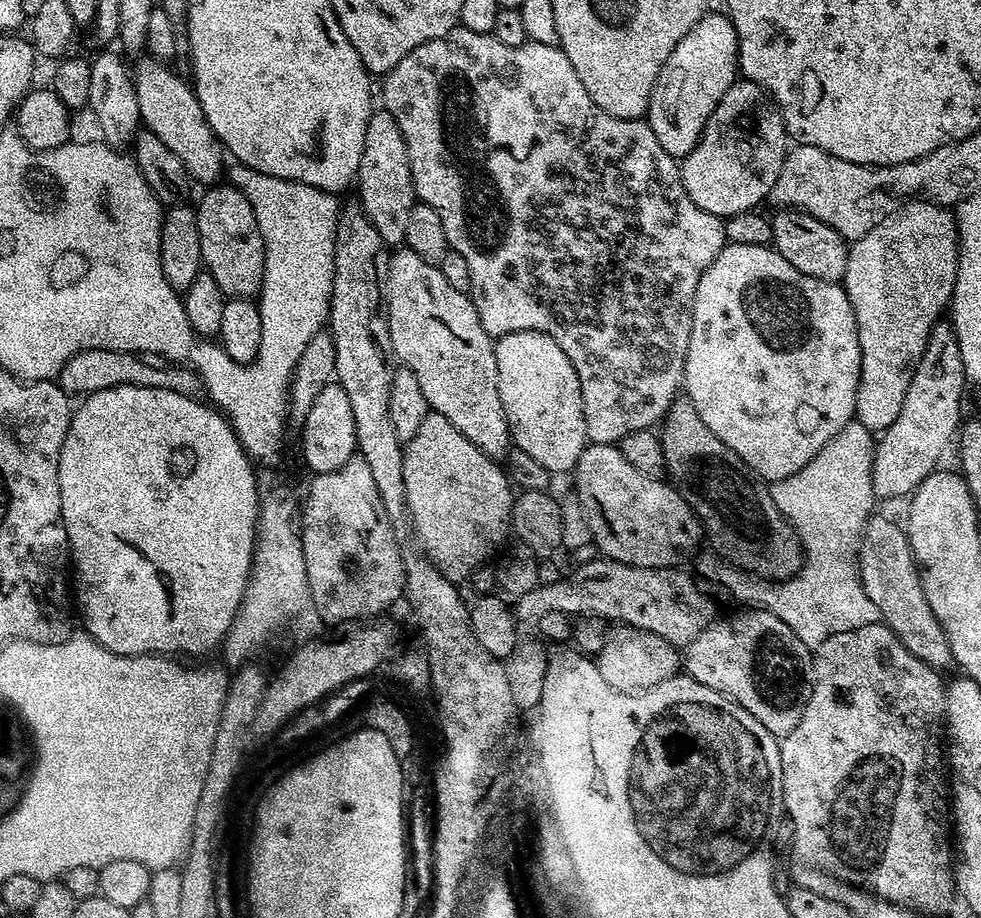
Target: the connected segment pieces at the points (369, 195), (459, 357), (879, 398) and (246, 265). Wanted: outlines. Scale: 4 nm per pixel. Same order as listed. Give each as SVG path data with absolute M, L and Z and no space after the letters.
M373 111L372 117L368 120L364 145L361 148L359 184L358 203L370 218L374 230L378 230L385 245L403 245L406 234L406 214L410 214L410 206L414 202L414 189L408 147L402 138L402 130L398 122L394 122L389 112Z
M407 246L397 247L393 252L396 253L387 257L386 275L382 280L393 357L403 367L418 374L418 382L422 386L422 394L426 394L429 409L450 418L450 422L454 422L454 426L462 430L487 456L497 462L503 461L510 451L510 429L502 398L498 394L496 346L478 318L471 295L454 290L437 265L418 258L418 254L414 254Z
M931 198L909 199L895 212L882 218L870 234L851 241L842 287L854 310L862 354L855 419L866 426L868 432L885 432L894 418L898 418L912 381L914 366L926 350L932 327L941 319L940 311L949 307L959 265L960 229L956 226L955 215Z
M225 182L217 183L215 186L209 187L208 192L200 200L200 205L195 205L194 211L196 213L196 229L198 230L198 238L200 239L200 258L203 267L214 278L214 282L218 282L220 289L224 291L225 297L228 298L252 298L260 291L260 285L264 278L264 239L260 237L260 228L256 225L256 210L250 206L247 195L243 191L240 192L236 188L231 188Z

